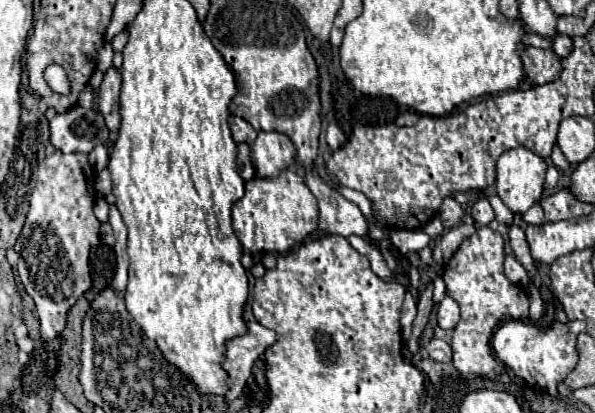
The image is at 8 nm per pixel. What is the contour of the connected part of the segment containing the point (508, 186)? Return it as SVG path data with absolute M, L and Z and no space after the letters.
M525 147L509 149L497 159L497 195L515 213L523 215L543 193L547 163Z

